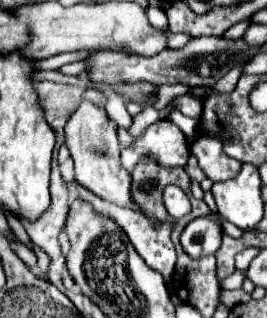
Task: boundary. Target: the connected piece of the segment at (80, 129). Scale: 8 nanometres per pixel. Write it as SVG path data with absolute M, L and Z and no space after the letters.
M87 101L81 103L65 125L65 145L71 153L71 159L75 161L75 175L81 187L89 189L91 193L95 193L105 201L123 205L127 209L145 215L135 203L131 203L131 175L123 169L119 161L121 145L117 139L117 123L109 119L103 107L97 107L95 103L87 103Z

